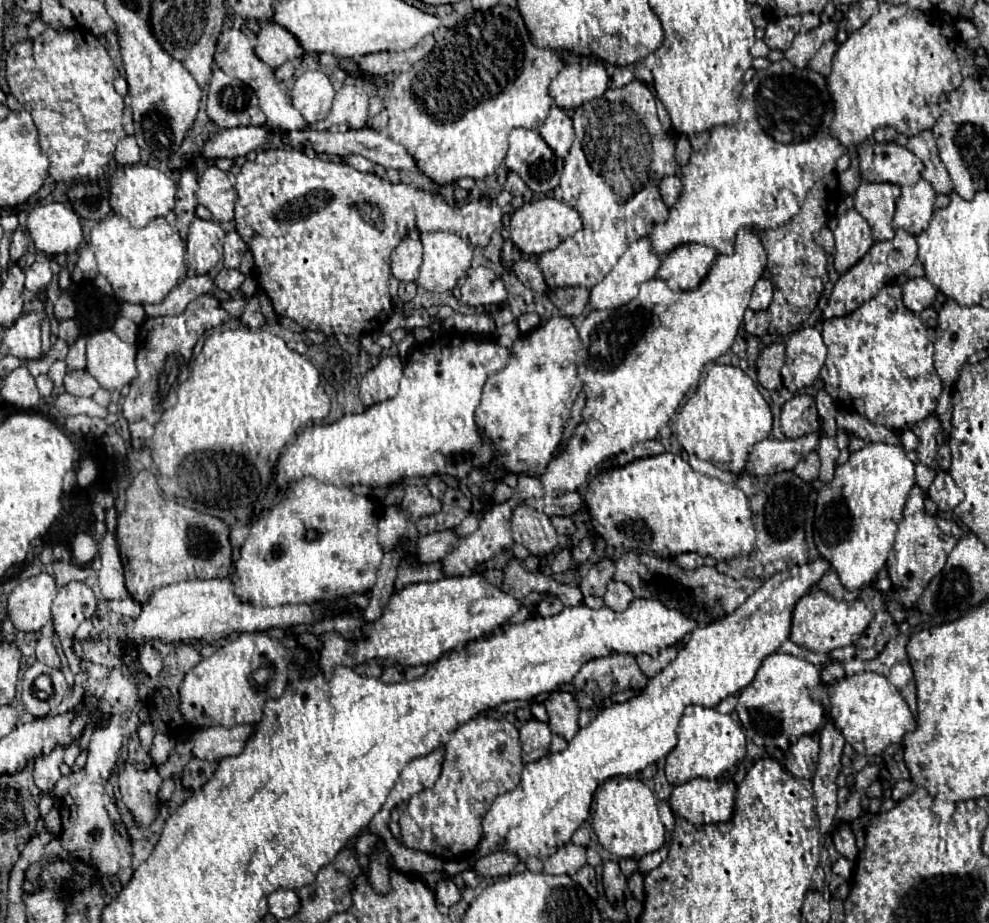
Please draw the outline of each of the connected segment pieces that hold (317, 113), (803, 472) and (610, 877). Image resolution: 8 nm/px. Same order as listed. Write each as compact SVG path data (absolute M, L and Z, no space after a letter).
M305 70L297 76L291 90L293 106L303 114L307 122L323 120L331 110L333 96L333 84L321 70Z
M809 452L807 456L803 456L803 458L797 462L797 466L793 468L793 472L795 472L799 478L807 480L807 482L815 480L815 478L819 476L819 456L817 456L817 452Z
M607 860L603 864L603 888L607 898L613 900L623 900L623 890L627 886L627 878L623 878L619 864L613 860Z

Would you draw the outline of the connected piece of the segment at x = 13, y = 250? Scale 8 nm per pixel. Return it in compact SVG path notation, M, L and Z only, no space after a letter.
M15 232L11 238L11 248L9 248L9 256L11 256L11 264L15 264L25 252L27 252L27 244L29 244L29 236L25 232Z

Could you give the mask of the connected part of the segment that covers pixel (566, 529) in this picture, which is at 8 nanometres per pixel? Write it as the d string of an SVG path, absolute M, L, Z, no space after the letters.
M555 516L555 518L551 518L551 524L559 536L569 536L575 530L571 518L567 518L567 516Z

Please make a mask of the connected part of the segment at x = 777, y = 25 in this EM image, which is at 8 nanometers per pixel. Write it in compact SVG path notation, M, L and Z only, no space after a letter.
M799 14L799 16L785 16L779 18L777 22L769 22L765 28L765 38L763 42L771 50L781 50L785 52L791 46L791 40L799 32L809 32L811 28L819 26L819 16L815 14Z

